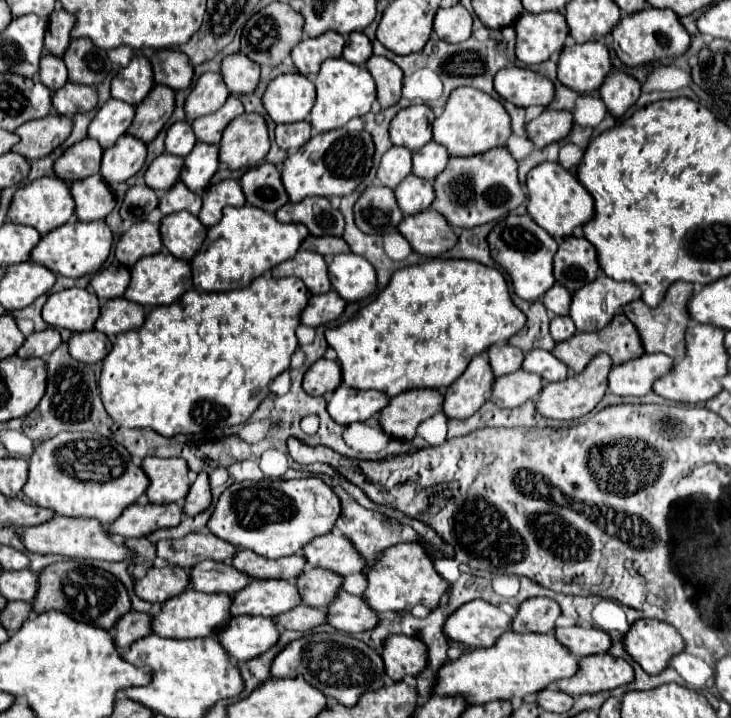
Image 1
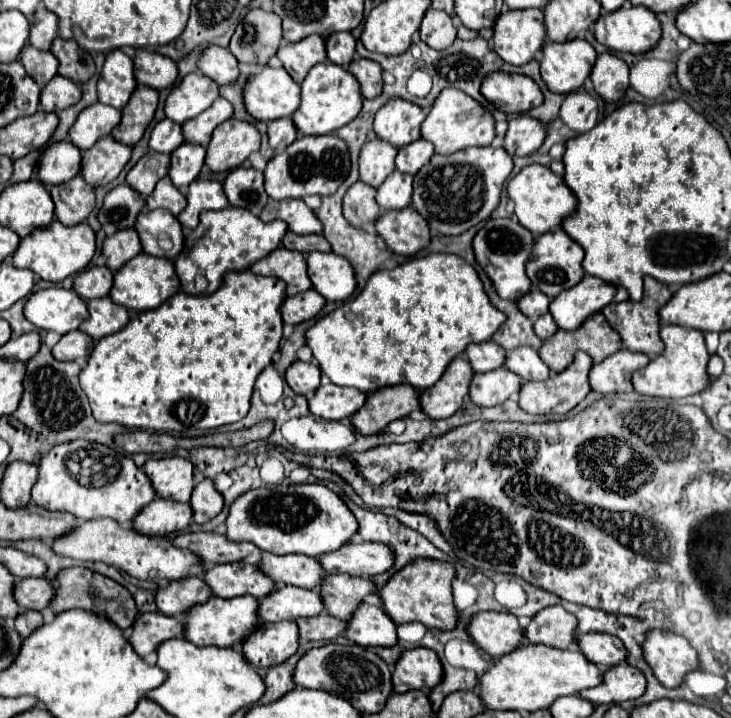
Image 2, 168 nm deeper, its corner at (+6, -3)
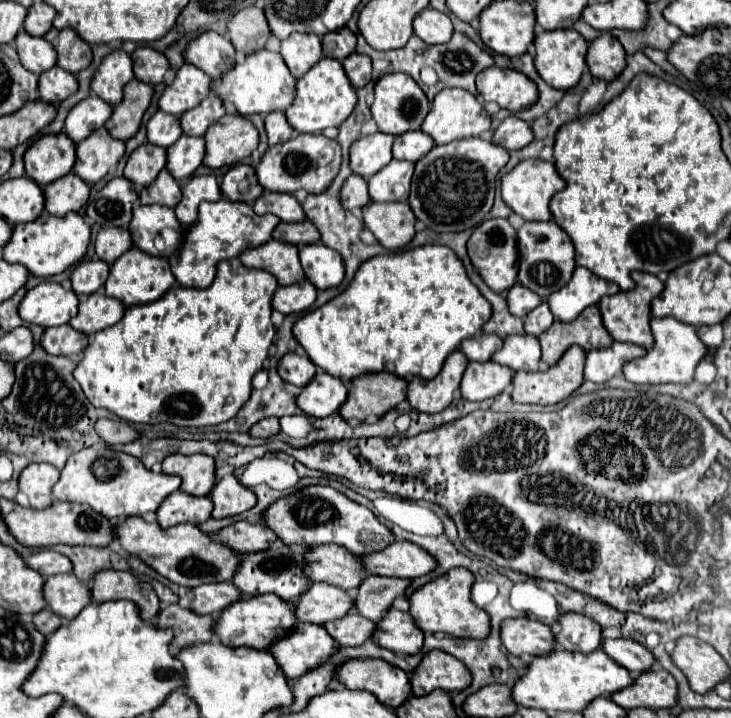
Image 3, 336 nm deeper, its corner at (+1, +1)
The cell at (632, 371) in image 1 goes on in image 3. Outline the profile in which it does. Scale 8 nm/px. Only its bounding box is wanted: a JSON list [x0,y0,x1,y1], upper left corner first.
[585,342,647,384]

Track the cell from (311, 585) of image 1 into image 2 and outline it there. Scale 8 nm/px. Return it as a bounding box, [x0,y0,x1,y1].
[322,574,378,620]

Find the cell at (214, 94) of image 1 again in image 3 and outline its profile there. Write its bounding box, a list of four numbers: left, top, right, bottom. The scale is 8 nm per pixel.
[159,64,211,116]

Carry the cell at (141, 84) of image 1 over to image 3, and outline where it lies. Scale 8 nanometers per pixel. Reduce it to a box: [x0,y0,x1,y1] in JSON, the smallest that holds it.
[91,50,133,106]

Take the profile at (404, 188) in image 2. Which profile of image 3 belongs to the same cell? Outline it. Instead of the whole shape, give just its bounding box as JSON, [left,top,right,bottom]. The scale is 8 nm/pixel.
[369,160,413,202]

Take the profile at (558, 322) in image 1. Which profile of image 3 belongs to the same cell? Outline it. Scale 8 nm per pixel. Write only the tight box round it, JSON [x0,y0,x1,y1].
[525,302,555,336]

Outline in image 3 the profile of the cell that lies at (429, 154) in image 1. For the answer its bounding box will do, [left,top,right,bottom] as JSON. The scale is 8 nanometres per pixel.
[393,130,435,162]

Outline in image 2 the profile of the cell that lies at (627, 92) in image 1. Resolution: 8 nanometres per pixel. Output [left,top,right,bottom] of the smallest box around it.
[590,52,630,102]

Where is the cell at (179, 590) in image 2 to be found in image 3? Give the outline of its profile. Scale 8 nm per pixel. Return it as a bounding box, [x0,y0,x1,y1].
[189,582,241,614]

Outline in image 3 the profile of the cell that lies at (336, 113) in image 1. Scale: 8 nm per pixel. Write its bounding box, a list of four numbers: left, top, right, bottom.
[285,58,357,132]

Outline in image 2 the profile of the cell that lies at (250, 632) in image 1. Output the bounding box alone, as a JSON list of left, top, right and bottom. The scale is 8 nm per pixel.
[242,622,300,670]

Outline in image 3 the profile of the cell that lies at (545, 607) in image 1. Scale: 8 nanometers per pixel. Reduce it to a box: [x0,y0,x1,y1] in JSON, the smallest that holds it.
[555,612,601,652]

